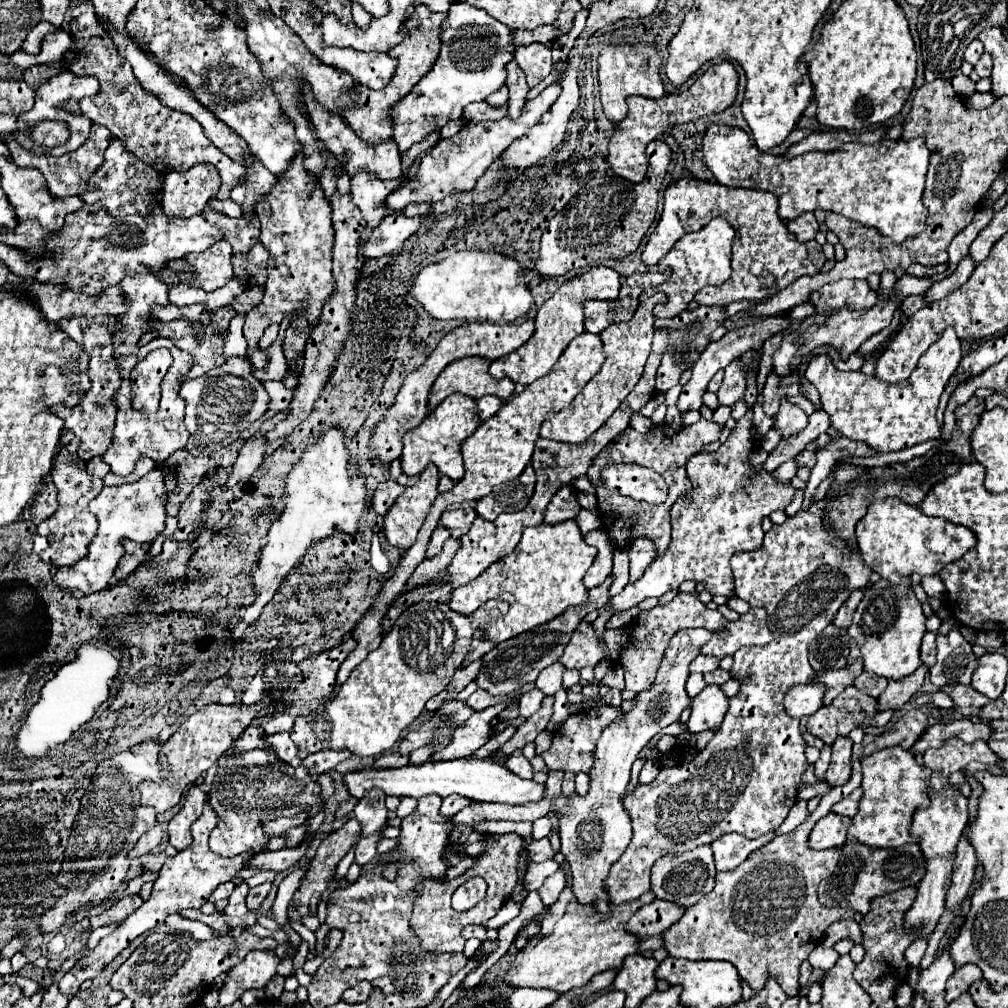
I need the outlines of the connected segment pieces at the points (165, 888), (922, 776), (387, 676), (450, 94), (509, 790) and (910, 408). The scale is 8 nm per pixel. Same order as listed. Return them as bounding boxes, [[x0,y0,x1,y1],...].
[[59,802,251,996],[849,748,931,848],[291,602,473,756],[391,2,515,152],[343,758,543,804],[805,328,961,452]]

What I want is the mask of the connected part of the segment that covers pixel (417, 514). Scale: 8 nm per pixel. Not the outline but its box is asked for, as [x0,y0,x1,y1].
[385,466,439,548]

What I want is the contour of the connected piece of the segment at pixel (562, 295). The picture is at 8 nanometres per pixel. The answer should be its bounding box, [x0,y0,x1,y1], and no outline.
[489,266,621,386]

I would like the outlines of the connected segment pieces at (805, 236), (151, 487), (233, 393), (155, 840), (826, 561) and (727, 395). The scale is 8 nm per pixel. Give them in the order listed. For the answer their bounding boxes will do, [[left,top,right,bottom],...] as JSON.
[[787,214,819,242],[53,468,167,594],[181,356,269,456],[129,826,164,858],[607,500,871,904],[717,350,755,406]]

